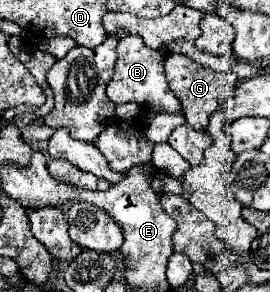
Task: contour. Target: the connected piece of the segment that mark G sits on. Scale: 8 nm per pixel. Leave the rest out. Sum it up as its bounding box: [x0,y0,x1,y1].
[165,54,237,130]

